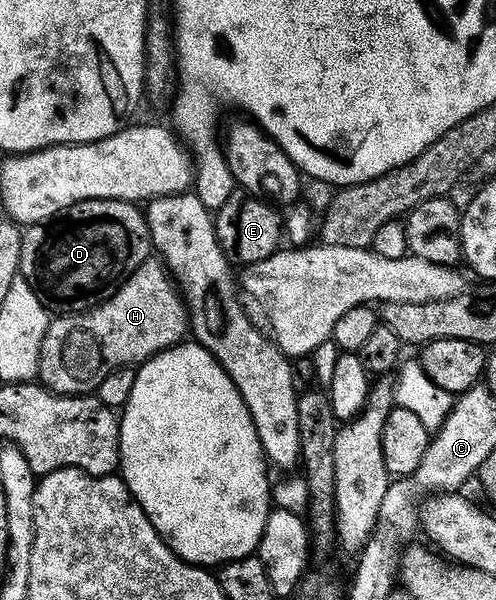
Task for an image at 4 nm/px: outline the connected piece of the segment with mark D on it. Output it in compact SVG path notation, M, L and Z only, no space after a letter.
M93 198L73 202L67 210L49 222L36 222L22 230L20 244L20 275L38 294L39 300L50 312L78 314L90 310L111 298L151 257L152 247L145 213L135 203L115 198Z

